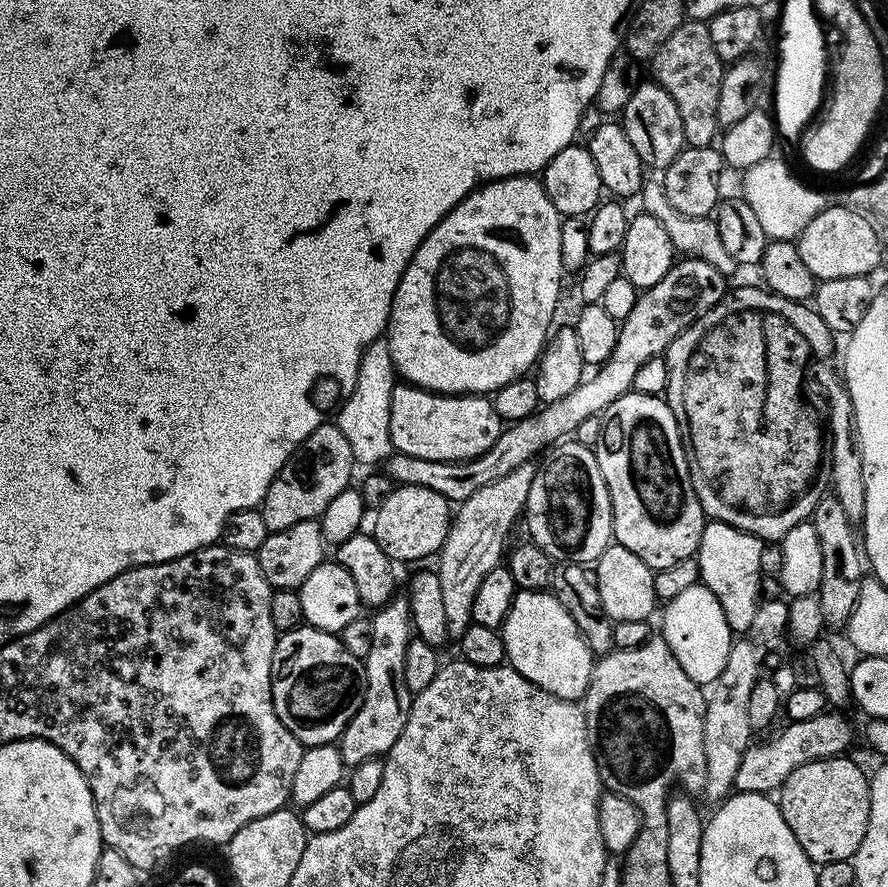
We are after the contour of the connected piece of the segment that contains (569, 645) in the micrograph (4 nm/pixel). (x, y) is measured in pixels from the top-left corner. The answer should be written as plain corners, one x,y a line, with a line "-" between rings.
517,591
512,599
512,605
502,625
502,635
506,646
506,660
513,668
517,668
525,678
534,682
542,690
554,694
559,700
579,701
592,677
594,653
588,648
588,643
580,637
578,626
574,626
574,618
558,602
551,591
521,592

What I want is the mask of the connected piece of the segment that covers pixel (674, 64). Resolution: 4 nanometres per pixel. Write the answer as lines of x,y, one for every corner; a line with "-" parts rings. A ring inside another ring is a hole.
685,19
670,38
660,44
655,56
650,60
651,79
664,87
666,94
674,98
678,114
682,114
684,143
689,148
707,148
717,139
718,90
722,90
725,61
718,58
714,42
710,42
710,30
702,20

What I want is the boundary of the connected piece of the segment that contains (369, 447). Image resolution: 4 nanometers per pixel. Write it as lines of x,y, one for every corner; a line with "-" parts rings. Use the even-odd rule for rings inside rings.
381,338
370,342
370,346
360,359
358,382
354,382
350,398
342,401
334,416
338,430
342,430
346,442
350,442
350,454
357,465
383,465
394,451
390,438
390,402
397,383
398,373
387,339

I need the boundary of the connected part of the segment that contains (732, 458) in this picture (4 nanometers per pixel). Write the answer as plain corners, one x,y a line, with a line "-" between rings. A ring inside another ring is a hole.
757,286
757,288
736,288
725,292
722,299
715,304
708,312
703,312
692,325
674,342
670,342
666,359
668,362
668,391
666,399
670,410
674,414
677,424
680,425
680,439
684,442
684,456
688,460
688,477
692,479
692,489
702,506
705,517
708,520
726,522
743,532
754,534
765,542
779,542
786,533
794,530
794,526
805,523
811,517
814,506
825,495
826,488
820,485
820,428
808,417
808,412
804,409
804,404
800,401
800,387
804,384
804,367
808,364
808,359
812,355
820,356
823,352
828,352
832,348
834,333
822,322
822,318
816,313
815,307
807,303
773,296
767,288
-
745,328
748,331
748,340
756,344
760,340
761,356
752,356
743,364
740,360
724,360
720,353
720,347
724,340
719,336
719,332
740,332
-
768,364
784,364
777,372
771,372

